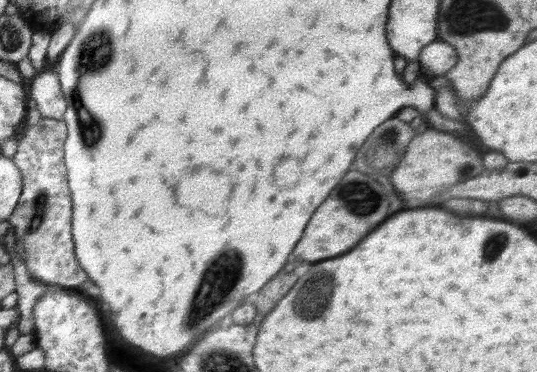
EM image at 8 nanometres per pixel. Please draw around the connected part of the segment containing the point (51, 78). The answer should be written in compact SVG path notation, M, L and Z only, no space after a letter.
M42 71L31 80L31 99L36 101L36 108L41 116L63 119L67 108L60 80L54 71Z

